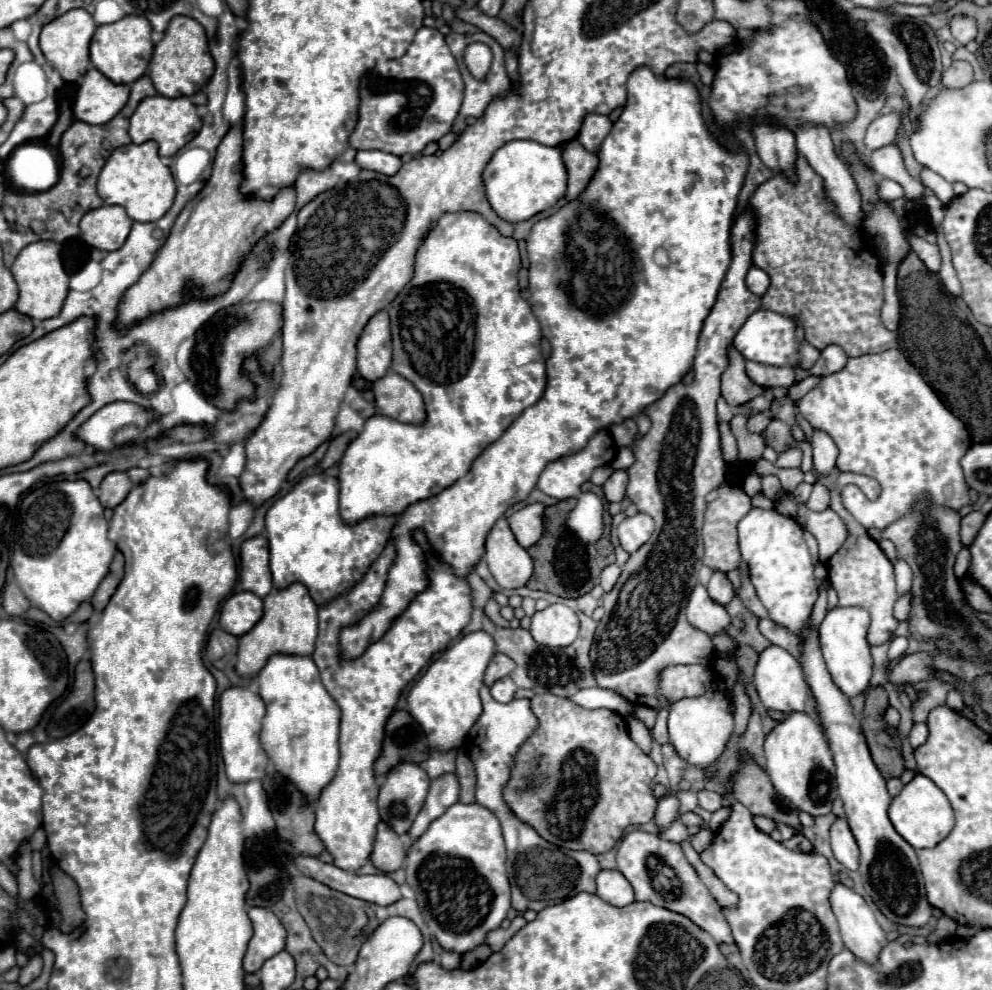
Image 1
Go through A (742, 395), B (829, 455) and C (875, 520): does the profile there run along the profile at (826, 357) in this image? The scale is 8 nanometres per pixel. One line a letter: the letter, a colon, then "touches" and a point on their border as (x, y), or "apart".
A: apart
B: apart
C: touches (838, 371)

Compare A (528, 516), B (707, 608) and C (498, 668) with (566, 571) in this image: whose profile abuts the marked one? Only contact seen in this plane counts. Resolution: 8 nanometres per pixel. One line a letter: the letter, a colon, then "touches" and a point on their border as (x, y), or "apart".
A: touches (542, 518)
B: apart
C: apart

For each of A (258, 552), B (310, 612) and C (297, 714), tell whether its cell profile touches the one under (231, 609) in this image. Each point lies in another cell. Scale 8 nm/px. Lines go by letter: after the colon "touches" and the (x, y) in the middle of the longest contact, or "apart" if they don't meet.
A: touches (251, 591)
B: touches (258, 621)
C: apart

